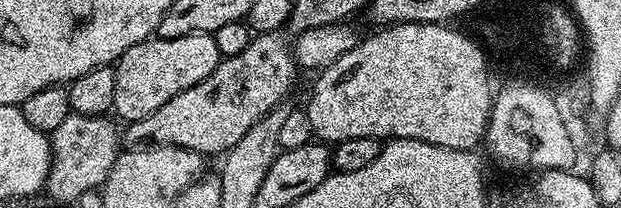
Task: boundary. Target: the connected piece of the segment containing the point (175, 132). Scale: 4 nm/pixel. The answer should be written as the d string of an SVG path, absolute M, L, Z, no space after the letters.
M279 33L256 34L238 56L224 58L206 80L178 92L174 100L166 100L158 112L150 112L137 122L123 127L122 142L128 148L140 148L145 144L181 146L205 156L223 155L260 118L273 113L276 106L292 90L298 67L293 51L280 46Z

